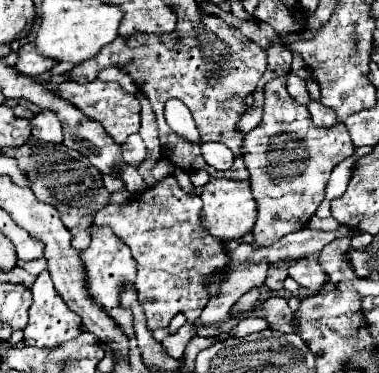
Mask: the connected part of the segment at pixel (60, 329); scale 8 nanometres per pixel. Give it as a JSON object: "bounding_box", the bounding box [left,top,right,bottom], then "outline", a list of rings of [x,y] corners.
{"bounding_box":[25,271,81,349],"outline":[[[43,271],[35,285],[31,287],[31,293],[33,293],[33,305],[29,309],[29,325],[25,327],[25,345],[31,345],[31,347],[43,347],[43,349],[57,349],[61,343],[65,341],[71,341],[75,339],[81,331],[81,317],[75,315],[67,305],[65,301],[61,299],[61,295],[57,295],[55,287],[53,287],[53,281],[51,281],[51,275],[49,271]]]}

